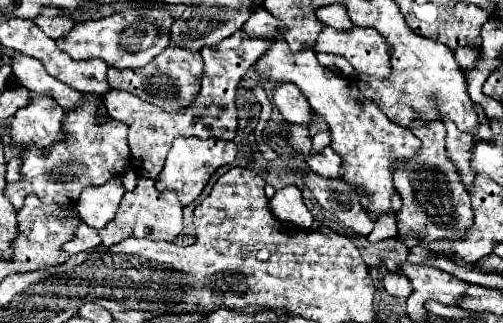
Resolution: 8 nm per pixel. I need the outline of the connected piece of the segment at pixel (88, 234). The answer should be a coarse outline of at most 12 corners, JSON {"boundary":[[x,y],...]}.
{"boundary":[[80,222],[76,236],[66,242],[66,256],[102,244],[98,230]]}

